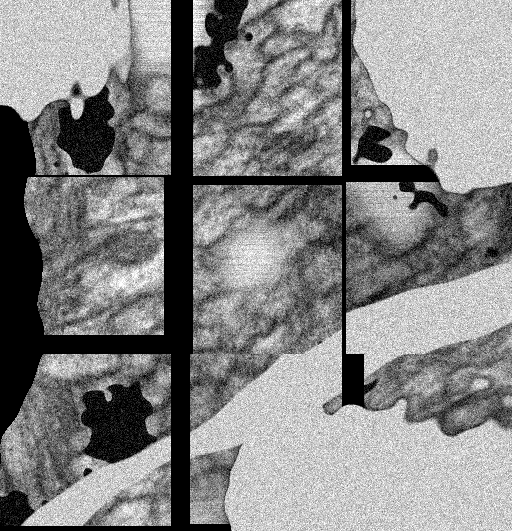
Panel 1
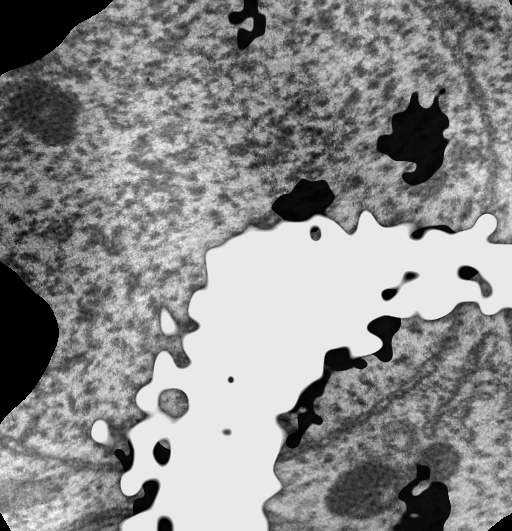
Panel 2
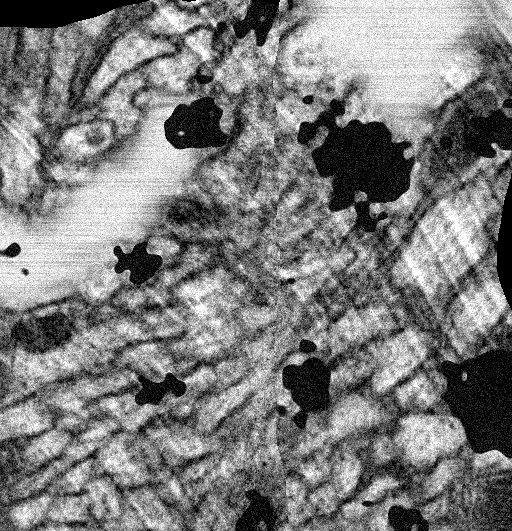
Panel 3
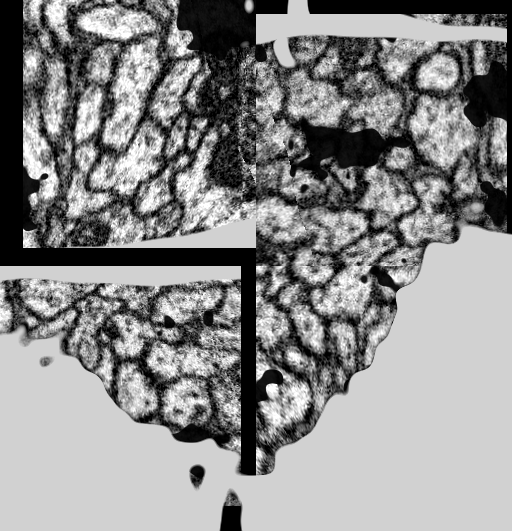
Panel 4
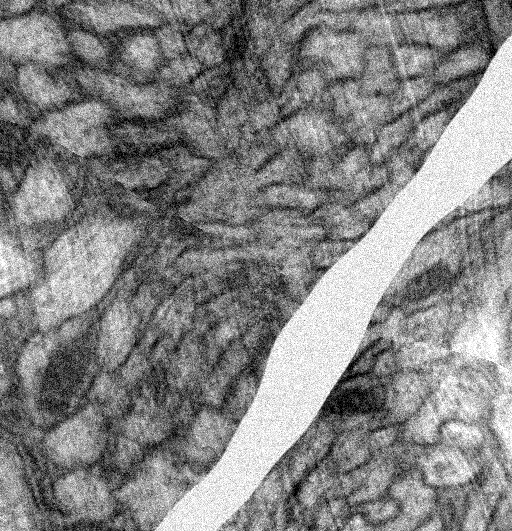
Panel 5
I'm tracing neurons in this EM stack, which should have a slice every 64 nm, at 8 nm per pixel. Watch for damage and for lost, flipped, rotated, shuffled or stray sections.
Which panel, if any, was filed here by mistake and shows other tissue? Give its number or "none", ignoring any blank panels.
2

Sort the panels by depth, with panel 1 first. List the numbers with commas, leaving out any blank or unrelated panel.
1, 3, 5, 4

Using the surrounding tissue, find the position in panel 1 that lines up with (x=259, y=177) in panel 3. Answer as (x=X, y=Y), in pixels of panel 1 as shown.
(x=358, y=99)

